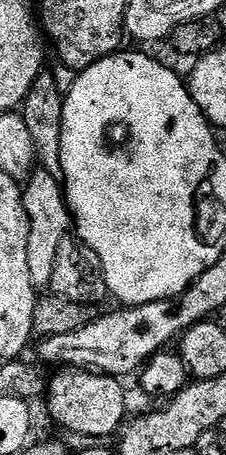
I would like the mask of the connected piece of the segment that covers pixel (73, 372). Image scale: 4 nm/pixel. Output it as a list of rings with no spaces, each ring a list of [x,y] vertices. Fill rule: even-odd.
[[[72,366],[54,372],[57,373],[51,376],[47,384],[47,401],[49,416],[59,427],[77,436],[109,436],[126,423],[125,388],[118,377]]]

